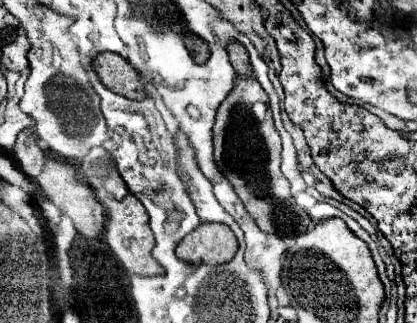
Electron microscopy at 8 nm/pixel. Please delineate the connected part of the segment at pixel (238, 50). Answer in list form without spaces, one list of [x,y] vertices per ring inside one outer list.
[[[230,40],[226,50],[228,50],[230,62],[232,62],[232,66],[234,66],[238,76],[246,76],[248,72],[252,72],[252,66],[250,66],[250,60],[248,60],[248,52],[246,52],[246,48],[240,42]]]

